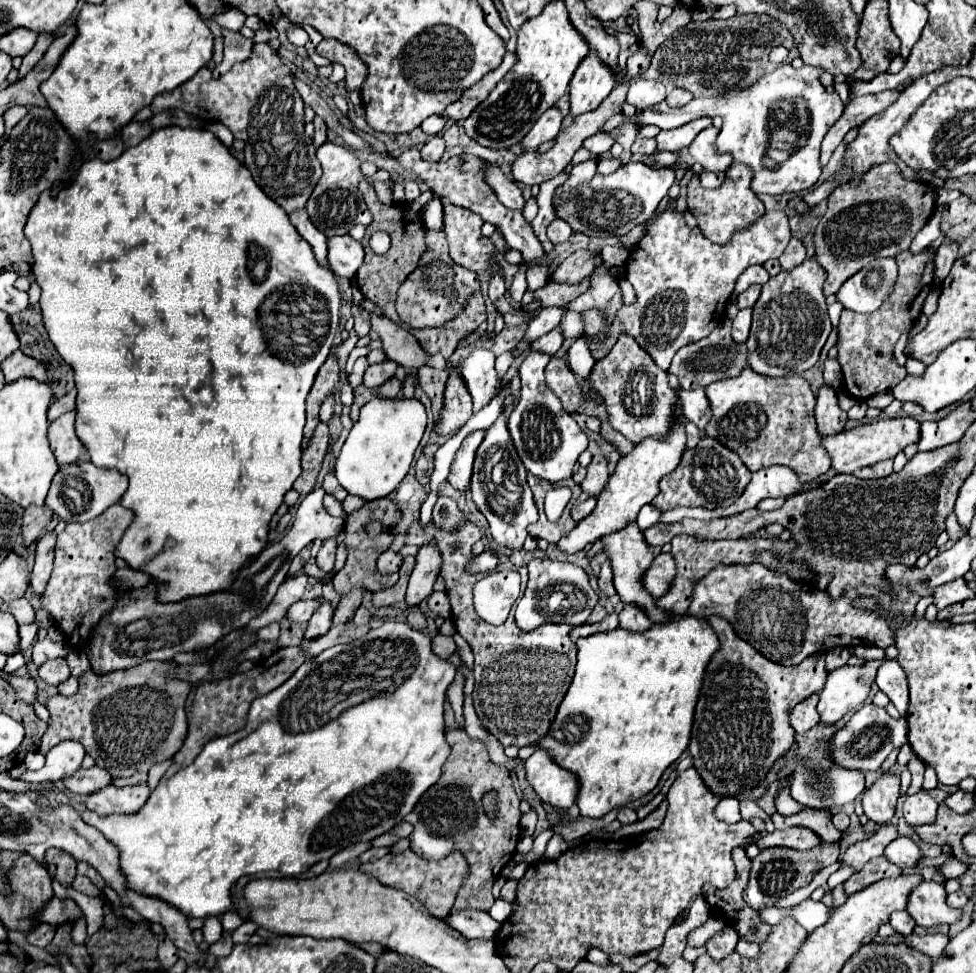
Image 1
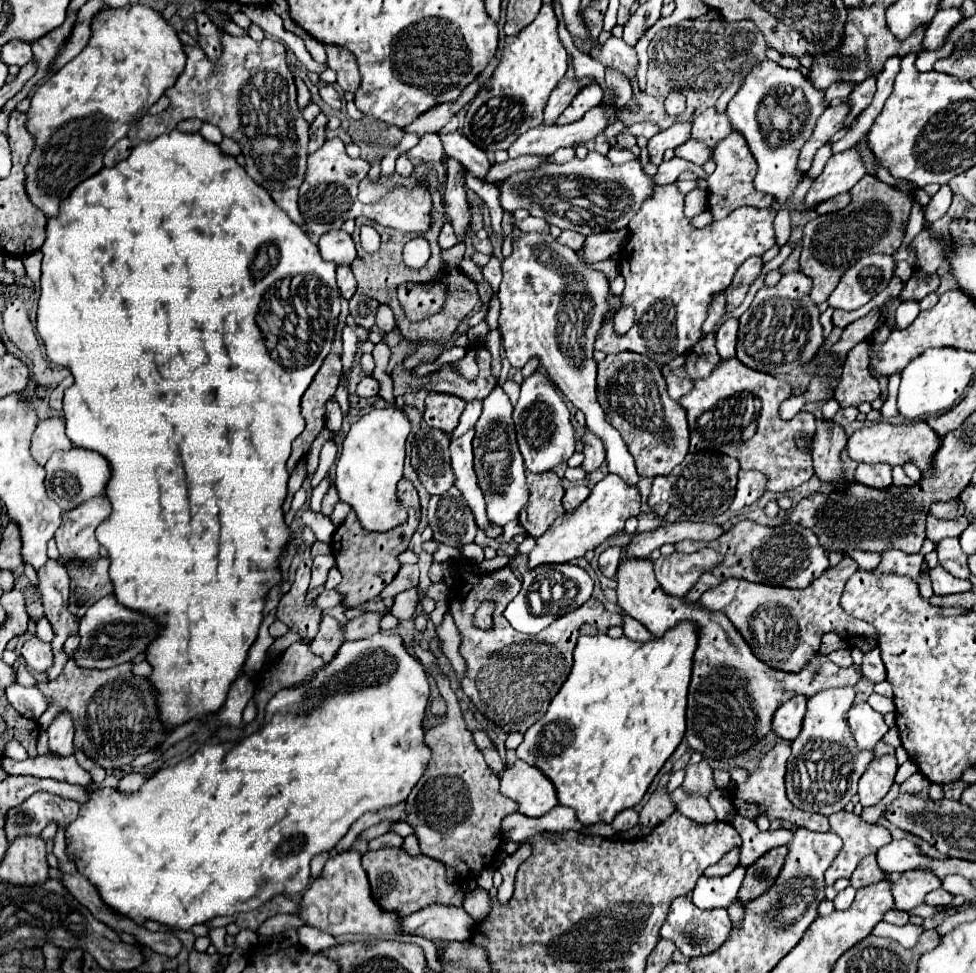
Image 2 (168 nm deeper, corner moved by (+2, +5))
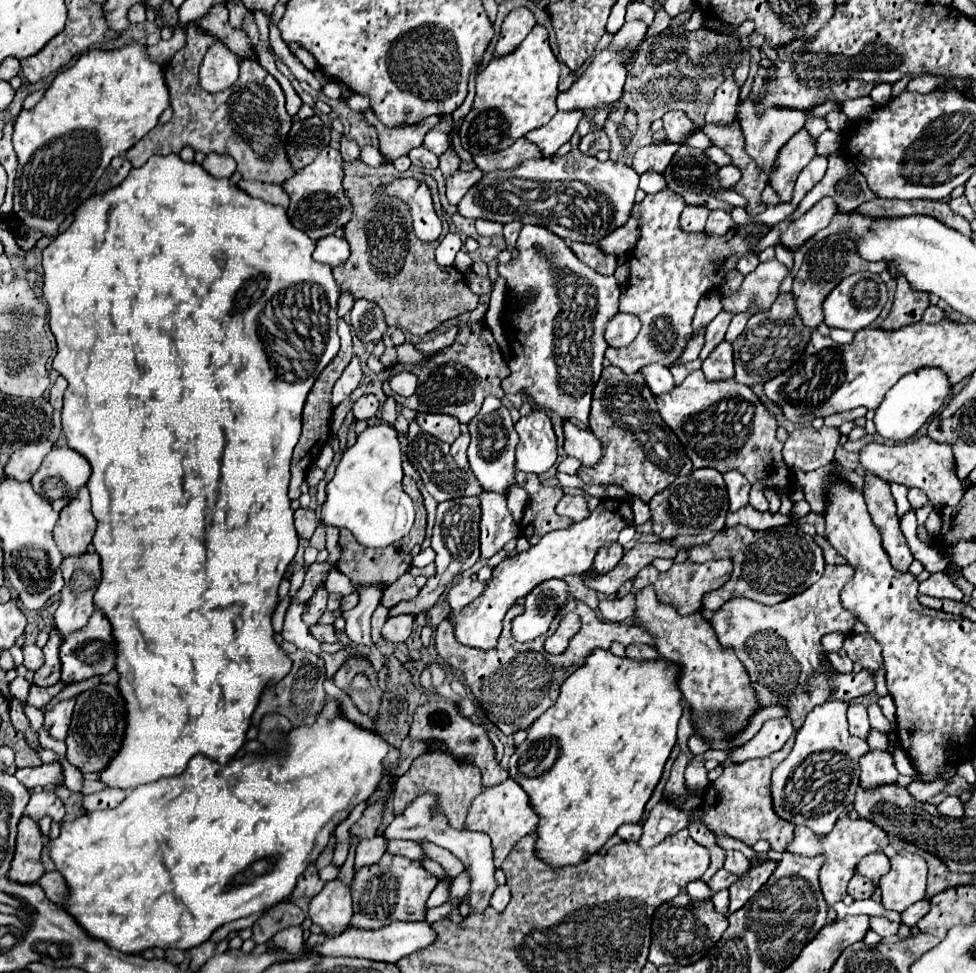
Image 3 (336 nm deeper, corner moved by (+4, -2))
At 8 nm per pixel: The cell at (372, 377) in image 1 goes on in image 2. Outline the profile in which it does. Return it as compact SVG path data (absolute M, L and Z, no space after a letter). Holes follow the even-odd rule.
M365 377L359 385L357 385L357 391L355 391L359 397L363 397L363 399L369 399L369 397L375 397L377 393L379 393L379 383L377 383L377 379L373 379L373 377Z

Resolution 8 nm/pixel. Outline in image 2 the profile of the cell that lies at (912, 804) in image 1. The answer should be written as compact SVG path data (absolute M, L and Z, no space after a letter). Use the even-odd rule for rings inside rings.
M915 773L901 783L901 793L921 793L927 789L929 789L929 781L921 773Z

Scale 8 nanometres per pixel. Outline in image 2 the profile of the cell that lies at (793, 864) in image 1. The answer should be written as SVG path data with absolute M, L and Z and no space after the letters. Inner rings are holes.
M775 847L771 849L771 853L765 853L759 861L755 861L755 865L751 865L747 869L747 875L741 883L739 889L739 901L751 901L755 897L759 897L761 893L765 893L767 887L771 887L775 883L775 877L779 873L779 869L783 867L783 857L787 855L785 847Z

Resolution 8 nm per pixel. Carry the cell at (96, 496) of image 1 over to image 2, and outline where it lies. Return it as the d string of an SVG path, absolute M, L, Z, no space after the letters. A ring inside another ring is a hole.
M71 447L65 453L53 453L49 461L45 463L45 487L47 495L63 509L69 511L77 507L81 501L87 501L91 497L97 497L105 491L105 483L109 479L109 463L95 451Z

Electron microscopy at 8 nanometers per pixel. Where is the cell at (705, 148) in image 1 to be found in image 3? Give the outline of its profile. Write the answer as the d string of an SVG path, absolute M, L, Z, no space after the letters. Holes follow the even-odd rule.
M727 78L715 92L715 98L705 114L705 124L731 124L737 112L739 102L739 88L733 78Z

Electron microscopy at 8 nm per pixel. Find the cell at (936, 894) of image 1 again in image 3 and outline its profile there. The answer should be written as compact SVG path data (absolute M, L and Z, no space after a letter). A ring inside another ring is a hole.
M899 852L891 858L891 870L879 882L883 906L887 910L903 912L925 898L927 864L921 856Z

